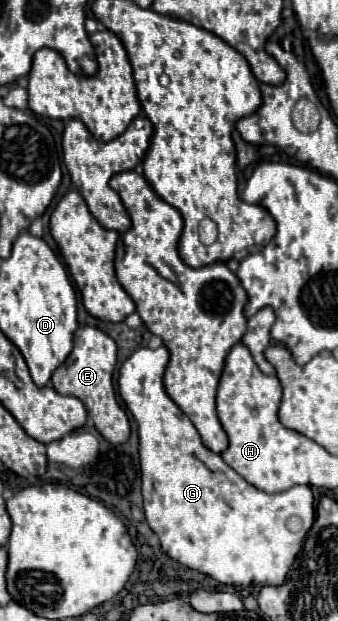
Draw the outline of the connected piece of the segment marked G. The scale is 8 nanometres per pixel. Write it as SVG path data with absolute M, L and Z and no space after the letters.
M162 345L158 349L138 349L136 353L132 353L124 365L120 367L120 379L118 379L118 391L124 399L124 403L128 405L130 413L134 415L136 423L138 423L138 433L140 433L140 471L142 471L142 497L144 497L144 513L146 513L146 521L150 525L150 529L160 537L160 545L164 549L164 553L168 553L172 559L176 559L178 563L190 567L190 569L196 569L212 579L216 579L218 583L224 583L224 585L238 585L238 587L248 587L248 585L282 585L286 581L286 575L296 559L296 555L300 553L302 549L302 543L304 543L304 537L308 533L308 529L312 527L314 523L314 495L312 495L312 489L308 485L294 485L292 489L288 491L282 491L282 493L264 493L256 487L252 487L250 483L246 483L244 477L240 477L232 467L228 467L224 463L224 459L218 455L218 453L212 453L208 447L204 447L202 439L200 439L200 433L196 431L196 427L192 425L192 421L180 411L180 407L168 397L166 389L164 389L164 369L168 365L168 359L170 359L170 353L168 349Z

